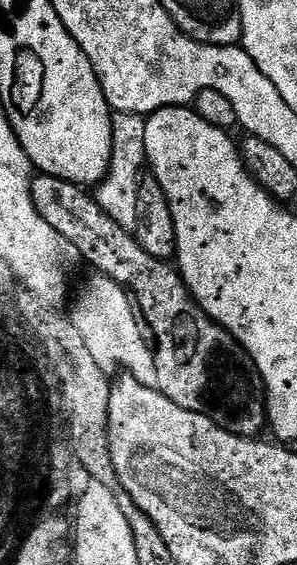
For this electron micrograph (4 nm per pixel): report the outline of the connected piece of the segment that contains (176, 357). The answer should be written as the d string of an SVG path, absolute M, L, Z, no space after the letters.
M38 174L31 185L31 197L35 201L35 209L39 209L39 217L43 217L43 221L47 221L47 225L51 225L55 233L63 233L63 237L67 237L67 241L71 241L75 249L80 251L82 260L93 266L94 272L111 277L129 294L129 301L137 313L146 340L153 349L157 390L171 401L175 401L175 405L191 413L199 413L231 433L246 437L260 436L260 431L264 432L267 427L263 377L240 341L231 333L227 333L227 329L220 327L194 301L193 294L185 286L181 272L176 266L170 265L166 260L151 257L151 253L147 253L147 249L139 245L136 234L123 229L123 225L112 219L98 205L96 198L77 183L54 175Z

